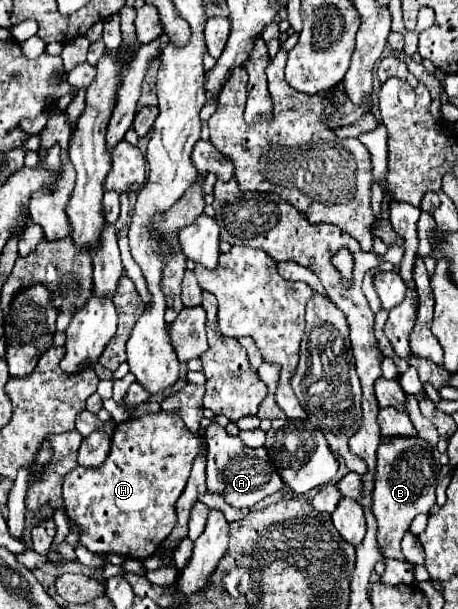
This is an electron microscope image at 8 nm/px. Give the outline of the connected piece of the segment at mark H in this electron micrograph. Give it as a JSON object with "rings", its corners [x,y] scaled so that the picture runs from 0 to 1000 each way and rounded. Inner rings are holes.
{"rings":[[[352,675],[352,678],[343,678],[343,681],[312,681],[308,688],[282,688],[282,691],[264,695],[264,698],[251,704],[247,718],[242,718],[242,744],[238,744],[238,750],[229,754],[225,764],[203,767],[203,770],[194,770],[194,767],[168,767],[168,770],[159,770],[159,773],[142,783],[142,790],[138,790],[142,836],[146,836],[146,846],[172,862],[177,892],[181,892],[199,908],[216,908],[216,911],[251,908],[251,911],[264,911],[264,915],[312,918],[334,910],[338,901],[352,898],[352,892],[369,882],[369,875],[378,872],[378,865],[382,865],[382,859],[386,859],[382,826],[386,826],[395,806],[404,803],[404,793],[408,793],[408,787],[413,787],[413,773],[417,773],[417,760],[421,760],[421,754],[430,750],[434,737],[439,737],[439,718],[434,718],[434,711],[413,711],[408,701],[404,701],[404,695],[400,695],[400,688],[395,688],[386,678],[360,678],[360,675]]]}

